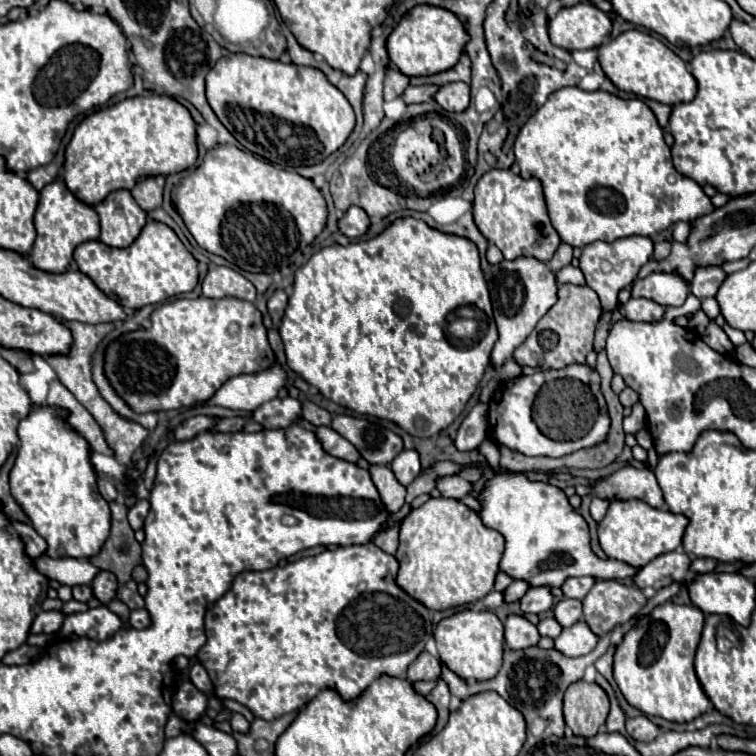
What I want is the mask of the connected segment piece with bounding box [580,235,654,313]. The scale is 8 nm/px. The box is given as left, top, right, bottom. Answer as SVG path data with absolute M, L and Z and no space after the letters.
M638 235L622 237L622 239L616 239L614 243L596 241L582 249L580 271L584 273L586 285L592 291L596 291L596 295L600 297L602 313L614 311L618 307L618 291L628 287L636 279L640 267L652 257L652 251L654 251L654 243L648 237L638 237Z

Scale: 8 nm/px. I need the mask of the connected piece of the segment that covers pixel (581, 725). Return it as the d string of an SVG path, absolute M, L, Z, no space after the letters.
M572 683L564 693L564 719L574 735L592 737L608 717L610 701L598 683Z

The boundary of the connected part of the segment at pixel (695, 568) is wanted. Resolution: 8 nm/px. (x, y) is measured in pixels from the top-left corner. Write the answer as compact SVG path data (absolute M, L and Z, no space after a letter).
M694 557L694 559L692 559L692 567L690 567L690 571L692 571L692 573L710 573L714 567L716 567L716 561L714 561L714 559Z

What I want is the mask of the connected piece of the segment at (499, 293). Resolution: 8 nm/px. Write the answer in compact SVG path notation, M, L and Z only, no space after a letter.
M518 257L514 261L502 261L492 265L492 279L488 281L488 291L494 309L494 321L498 325L498 341L490 355L490 365L494 369L502 367L514 353L514 349L524 343L532 333L542 315L556 303L556 281L554 273L534 257Z

